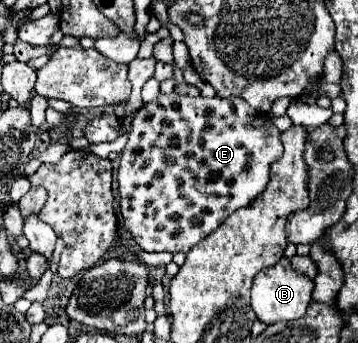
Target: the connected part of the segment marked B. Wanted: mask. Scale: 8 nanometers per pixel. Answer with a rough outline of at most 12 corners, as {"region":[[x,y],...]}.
{"region":[[282,257],[256,275],[252,309],[266,325],[298,319],[314,283]]}

